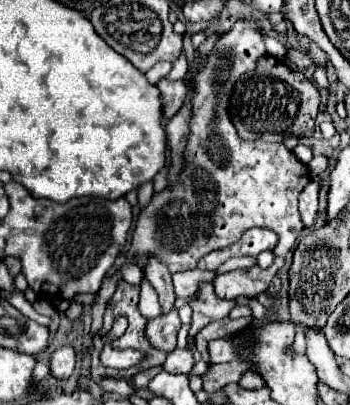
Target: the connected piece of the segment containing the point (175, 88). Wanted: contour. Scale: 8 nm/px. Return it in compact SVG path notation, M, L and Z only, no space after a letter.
M162 78L156 86L158 86L160 94L162 94L162 114L164 114L164 118L170 120L184 106L188 86L184 84L184 80L168 82L166 78Z

